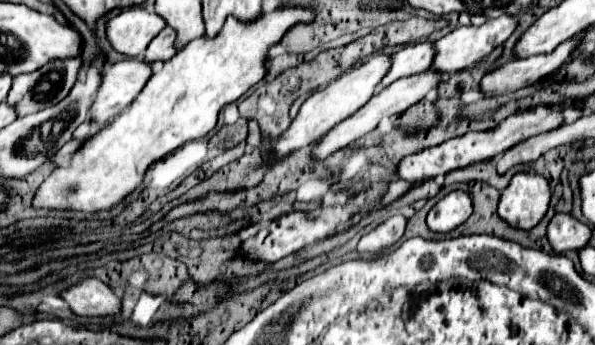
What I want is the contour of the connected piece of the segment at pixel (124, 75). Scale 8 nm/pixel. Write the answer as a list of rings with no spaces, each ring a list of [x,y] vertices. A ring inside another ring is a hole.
[[[137,58],[111,64],[103,76],[103,86],[99,88],[95,106],[91,106],[91,120],[105,122],[121,114],[143,90],[151,72],[153,64]]]

